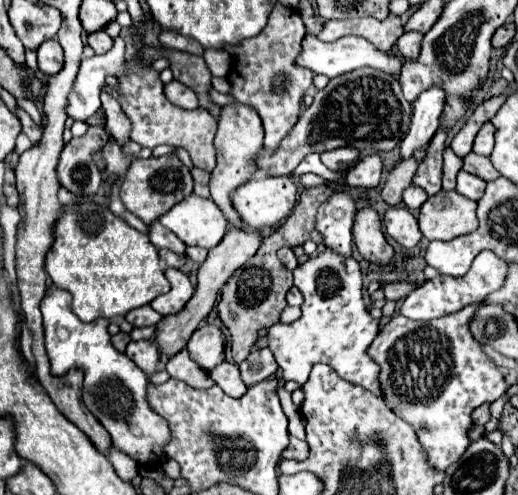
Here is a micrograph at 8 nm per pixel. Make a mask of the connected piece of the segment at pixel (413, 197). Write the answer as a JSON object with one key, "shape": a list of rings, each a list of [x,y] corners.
{"shape":[[[409,186],[405,192],[403,192],[403,204],[407,206],[407,208],[421,208],[423,206],[423,202],[427,200],[427,194],[423,192],[423,188],[419,188],[419,186]]]}

